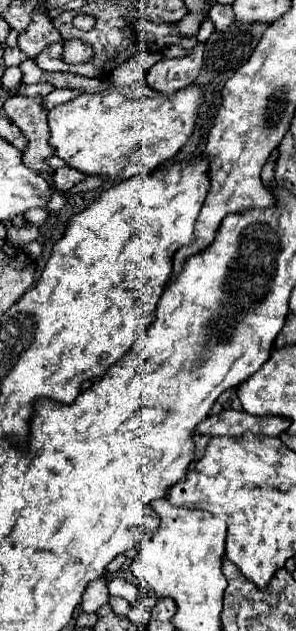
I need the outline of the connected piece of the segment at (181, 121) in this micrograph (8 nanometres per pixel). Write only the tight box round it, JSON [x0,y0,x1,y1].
[49,48,203,182]

